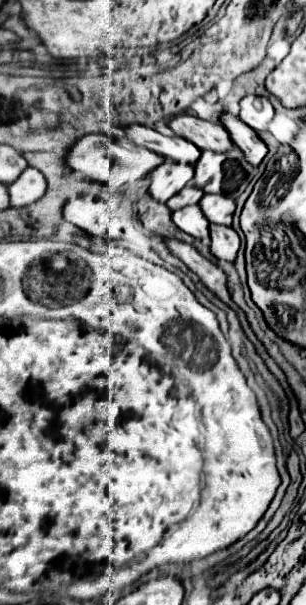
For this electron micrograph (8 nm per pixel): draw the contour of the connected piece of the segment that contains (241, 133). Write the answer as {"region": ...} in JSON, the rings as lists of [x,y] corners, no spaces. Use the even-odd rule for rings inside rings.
{"region":[[[225,111],[219,121],[227,129],[227,133],[231,135],[233,143],[239,145],[241,151],[247,155],[247,159],[251,159],[251,163],[259,165],[269,151],[267,145],[261,141],[261,137],[249,125],[245,125],[239,117],[231,115],[229,111]]]}

